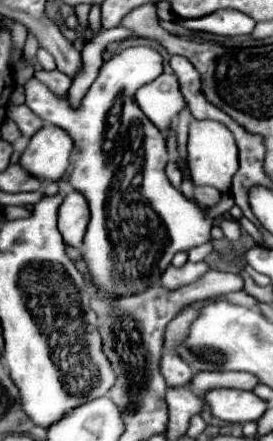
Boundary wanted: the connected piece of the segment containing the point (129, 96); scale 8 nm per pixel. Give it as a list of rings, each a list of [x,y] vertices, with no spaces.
[[[128,47],[122,53],[114,55],[110,61],[106,61],[96,77],[96,81],[90,85],[88,93],[82,99],[80,109],[72,109],[66,97],[54,95],[44,83],[38,83],[38,79],[28,79],[26,89],[26,105],[46,123],[52,123],[56,127],[64,127],[64,131],[70,133],[76,145],[76,157],[74,157],[74,169],[68,175],[68,181],[74,189],[78,189],[88,205],[90,205],[90,223],[84,237],[84,263],[90,273],[90,279],[94,285],[102,291],[110,291],[114,295],[130,295],[136,291],[142,291],[154,281],[160,281],[160,275],[170,265],[174,253],[188,251],[196,245],[202,245],[210,241],[210,229],[216,217],[224,215],[232,209],[234,201],[230,193],[224,193],[220,203],[216,207],[208,209],[208,215],[190,199],[186,199],[178,189],[174,189],[164,175],[164,167],[168,163],[168,151],[166,151],[166,139],[142,115],[140,107],[134,101],[134,93],[144,83],[150,83],[162,73],[162,55],[152,47]]]

